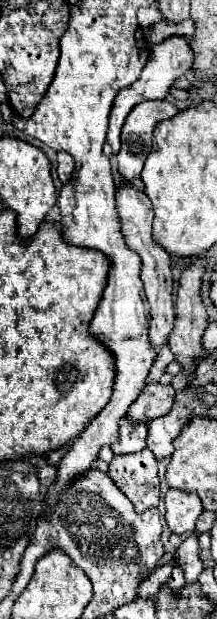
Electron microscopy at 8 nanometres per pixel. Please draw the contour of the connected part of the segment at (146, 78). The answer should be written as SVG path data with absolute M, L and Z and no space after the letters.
M171 35L165 41L151 47L151 55L145 63L145 69L141 71L141 77L133 85L125 87L115 97L115 103L113 103L113 109L111 109L111 115L109 115L109 131L107 131L107 143L111 145L113 154L117 154L120 150L121 127L123 127L129 111L145 99L163 99L163 97L167 97L167 91L173 85L173 81L177 77L185 75L193 67L193 59L195 59L193 49L189 47L189 41L183 35Z

